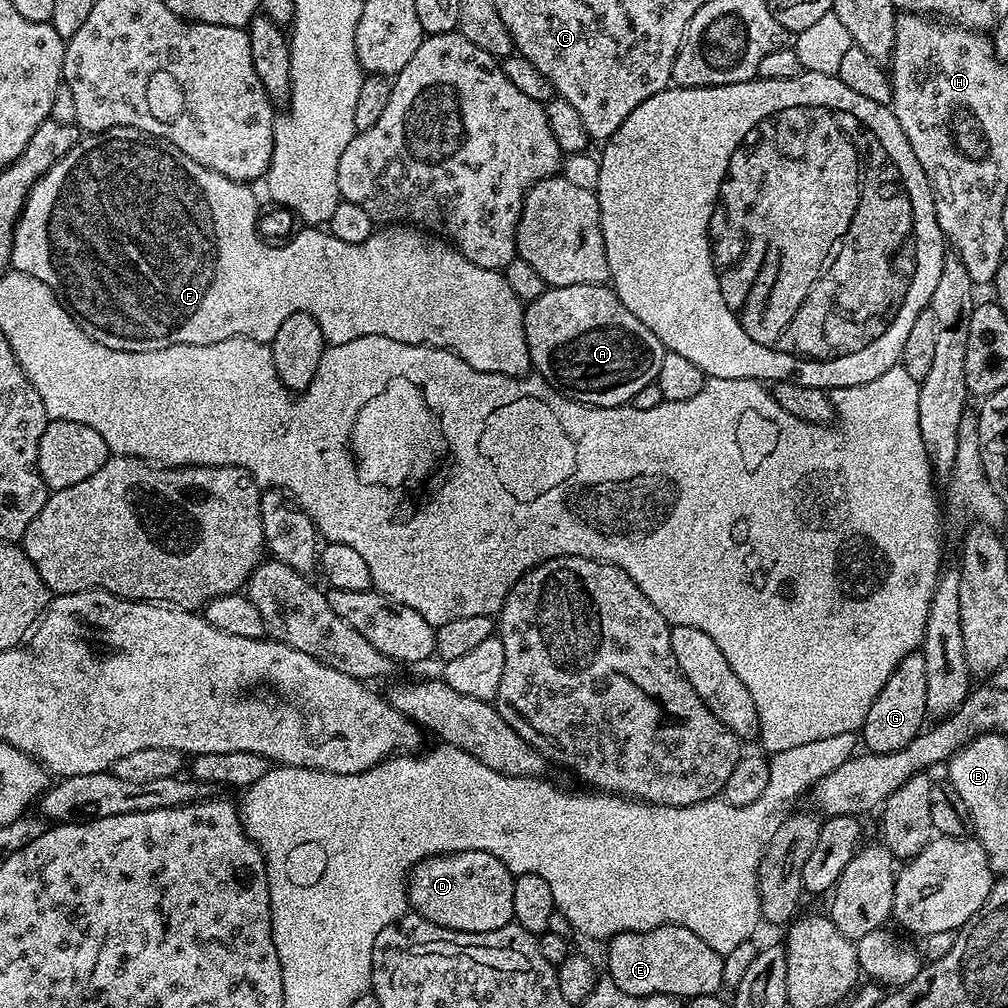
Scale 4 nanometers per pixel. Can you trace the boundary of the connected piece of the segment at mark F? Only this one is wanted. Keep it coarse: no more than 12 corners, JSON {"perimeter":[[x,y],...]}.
{"perimeter":[[136,128],[30,190],[11,267],[110,350],[447,348],[529,375],[525,305],[410,224],[275,244]]}

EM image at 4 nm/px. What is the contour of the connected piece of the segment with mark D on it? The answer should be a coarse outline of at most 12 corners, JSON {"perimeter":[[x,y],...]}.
{"perimeter":[[482,850],[410,869],[408,906],[455,932],[513,923],[514,874]]}

